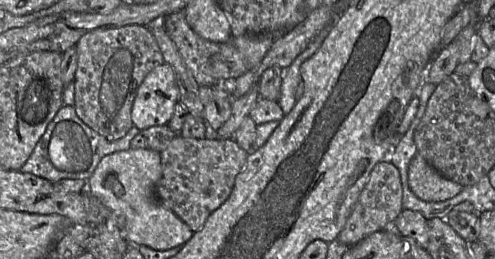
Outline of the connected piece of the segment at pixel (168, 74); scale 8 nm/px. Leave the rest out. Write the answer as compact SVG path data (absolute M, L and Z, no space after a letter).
M166 62L147 74L137 90L131 110L133 125L139 130L167 125L179 102L175 72Z

